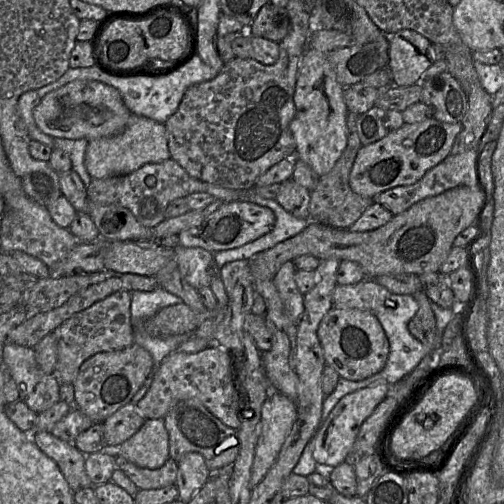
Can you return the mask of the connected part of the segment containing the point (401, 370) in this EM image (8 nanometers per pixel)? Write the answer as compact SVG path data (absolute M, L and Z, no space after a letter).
M391 293L390 299L387 299L385 302L385 306L377 308L373 312L383 327L389 341L389 355L387 362L380 372L364 380L350 381L344 378L339 378L334 391L330 395L326 396L323 401L322 420L327 418L328 414L332 411L338 401L345 395L360 389L374 387L380 383L388 383L389 385L395 384L411 373L420 361L426 355L430 354L429 348L426 348L408 330L408 323L416 315L418 310L419 304L414 299L413 295L399 295Z

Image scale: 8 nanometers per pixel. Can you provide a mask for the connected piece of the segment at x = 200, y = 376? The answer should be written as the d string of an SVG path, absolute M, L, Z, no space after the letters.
M217 344L198 353L173 351L158 366L145 396L136 404L145 419L164 419L167 413L182 400L200 402L224 425L239 429L241 425L241 399L234 377L231 354Z

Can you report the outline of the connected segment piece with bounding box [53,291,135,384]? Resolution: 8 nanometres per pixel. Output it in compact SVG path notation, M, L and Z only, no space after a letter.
M115 292L94 303L89 308L80 311L59 327L53 333L57 340L58 357L55 374L59 383L73 383L82 363L100 352L122 350L135 343L135 333L131 321L131 293Z

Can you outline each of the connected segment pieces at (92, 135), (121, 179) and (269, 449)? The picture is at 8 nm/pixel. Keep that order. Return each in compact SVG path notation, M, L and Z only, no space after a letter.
M75 80L45 95L35 107L33 116L40 130L54 138L90 141L120 133L131 112L114 87L98 81Z
M171 158L158 163L145 164L127 175L92 179L86 186L88 200L125 207L143 226L151 229L165 219L165 210L169 203L197 192L208 193L224 203L241 201L246 193L242 189L228 189L196 179Z
M280 392L271 394L263 403L260 434L249 481L251 490L275 463L297 417L295 402Z

